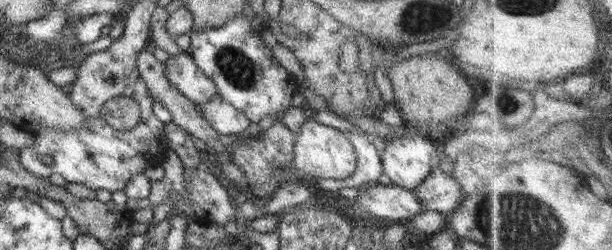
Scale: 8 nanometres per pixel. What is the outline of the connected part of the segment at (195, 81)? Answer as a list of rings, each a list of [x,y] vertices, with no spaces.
[[[188,53],[172,55],[164,64],[168,81],[197,105],[210,101],[218,94],[214,81],[195,64]]]

